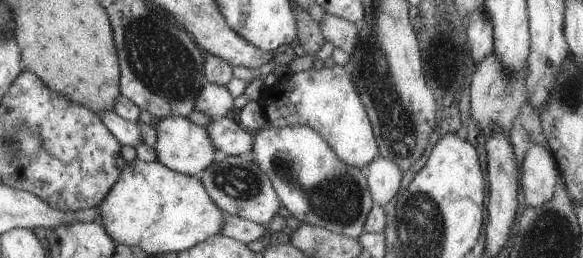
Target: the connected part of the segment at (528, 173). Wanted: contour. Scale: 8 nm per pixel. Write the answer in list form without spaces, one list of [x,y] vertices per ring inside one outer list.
[[[531,141],[521,164],[519,177],[525,209],[535,209],[547,204],[554,197],[558,178],[558,163],[550,149],[544,149]]]

